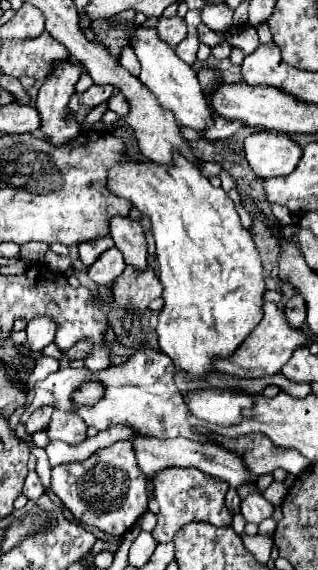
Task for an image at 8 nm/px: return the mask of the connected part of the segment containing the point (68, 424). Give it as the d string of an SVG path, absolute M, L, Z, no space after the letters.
M57 410L57 412L53 412L51 422L49 422L45 432L47 432L51 442L61 440L67 444L81 444L87 438L85 430L87 430L87 426L77 414Z

